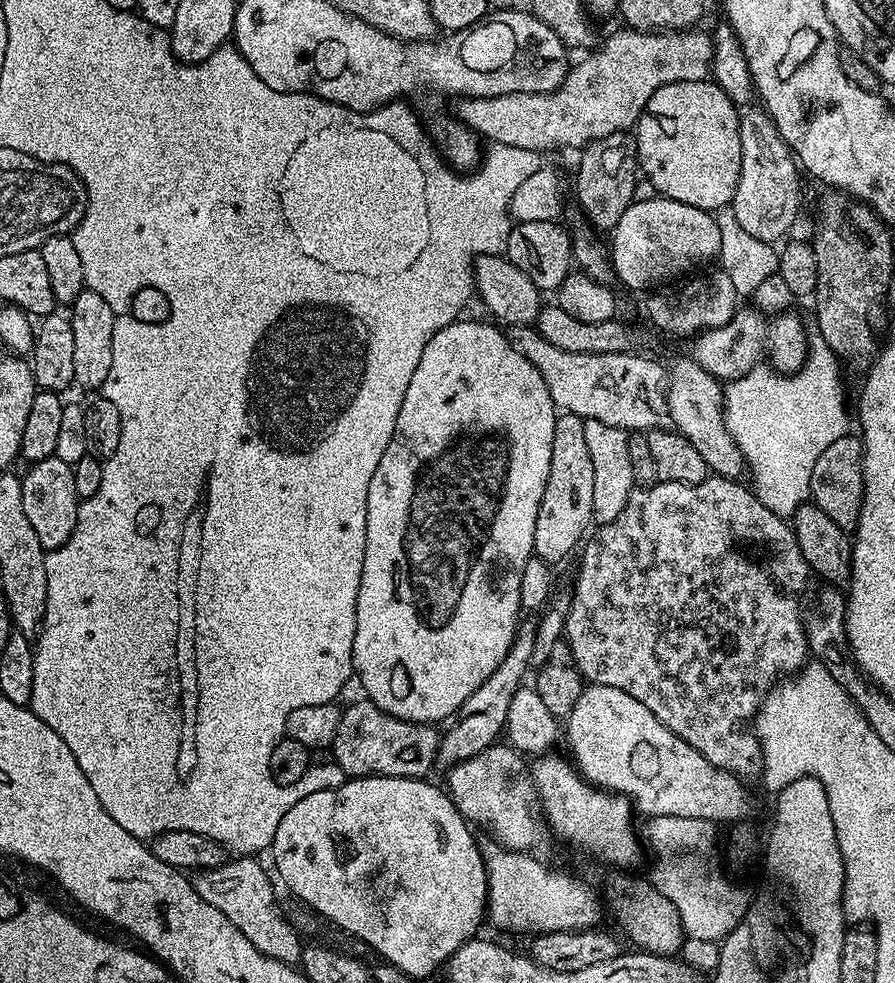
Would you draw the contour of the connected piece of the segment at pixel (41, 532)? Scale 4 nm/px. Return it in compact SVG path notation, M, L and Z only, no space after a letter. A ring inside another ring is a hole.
M51 456L35 461L29 468L32 469L22 476L22 506L26 510L26 518L30 526L34 526L34 534L38 534L38 542L42 542L45 550L60 548L70 534L74 534L74 526L78 522L81 499L78 490L74 490L73 465Z

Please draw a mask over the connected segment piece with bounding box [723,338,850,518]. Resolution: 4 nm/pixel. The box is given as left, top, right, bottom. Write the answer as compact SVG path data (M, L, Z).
M816 338L808 345L808 359L798 372L781 374L768 366L751 368L737 380L727 381L724 389L724 425L730 438L742 450L747 471L752 472L751 487L756 497L774 514L791 517L796 507L809 499L810 470L818 462L818 454L830 446L837 438L849 435L848 408L844 405L844 380L840 377L842 362L826 346L826 342Z

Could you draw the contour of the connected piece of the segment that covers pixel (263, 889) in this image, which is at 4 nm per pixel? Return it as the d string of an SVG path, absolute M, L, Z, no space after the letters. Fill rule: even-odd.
M248 854L225 859L222 866L197 871L190 883L198 890L202 902L210 902L214 910L222 910L222 914L234 922L236 929L254 946L254 950L283 964L299 965L305 945L300 944L299 934L286 921L280 920L276 913L276 892L272 889L273 877L270 872L268 877L267 870L256 860L259 859Z

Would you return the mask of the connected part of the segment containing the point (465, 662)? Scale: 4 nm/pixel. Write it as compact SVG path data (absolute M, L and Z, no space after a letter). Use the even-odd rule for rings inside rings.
M457 319L455 322L446 325L442 330L426 342L426 350L422 350L422 358L418 358L418 370L414 370L414 378L410 378L410 386L406 386L406 398L402 398L402 410L398 410L398 422L394 426L394 434L390 438L390 446L386 446L386 454L382 454L382 462L378 462L378 470L374 470L374 478L370 478L370 494L366 502L366 558L362 562L362 582L358 586L358 622L356 623L356 633L354 634L354 654L352 655L352 666L355 679L360 679L360 684L364 687L363 695L369 700L373 700L383 712L390 714L399 720L409 720L415 724L439 725L439 720L447 721L459 713L460 708L498 670L498 662L506 658L510 646L516 637L516 629L521 623L522 609L520 606L520 587L522 586L522 570L526 570L526 562L533 556L532 547L534 546L534 522L538 518L538 506L542 502L542 494L546 490L546 478L550 478L550 450L554 446L554 426L558 409L556 403L550 398L550 390L546 382L542 382L542 374L534 370L534 366L525 356L516 349L515 344L507 335L499 332L501 329L495 323L483 324L480 320Z

